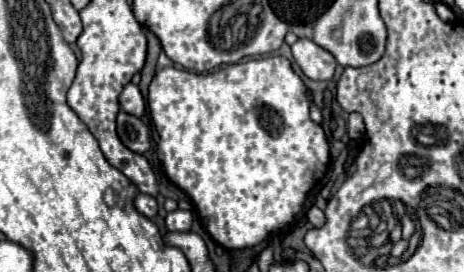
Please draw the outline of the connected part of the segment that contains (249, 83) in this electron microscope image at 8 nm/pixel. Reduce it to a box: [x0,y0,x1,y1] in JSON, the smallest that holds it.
[148,56,330,250]

